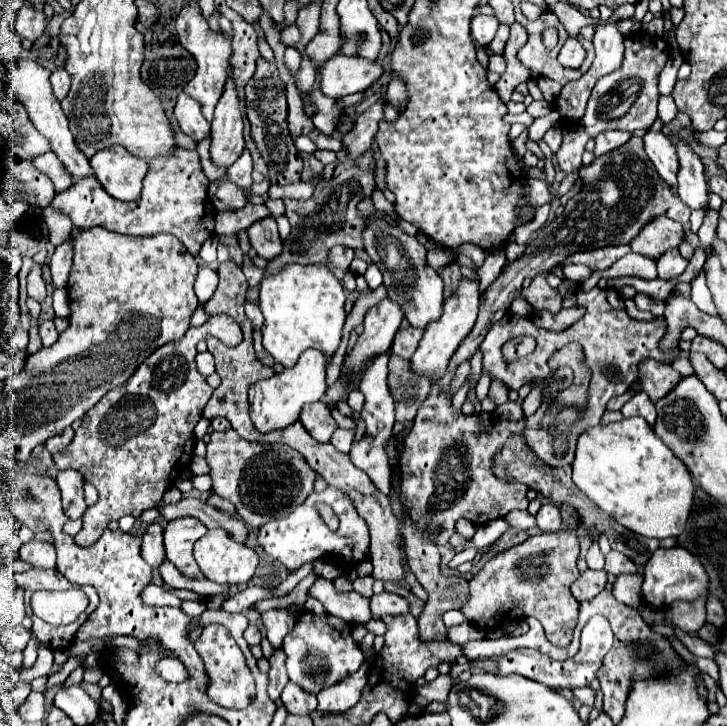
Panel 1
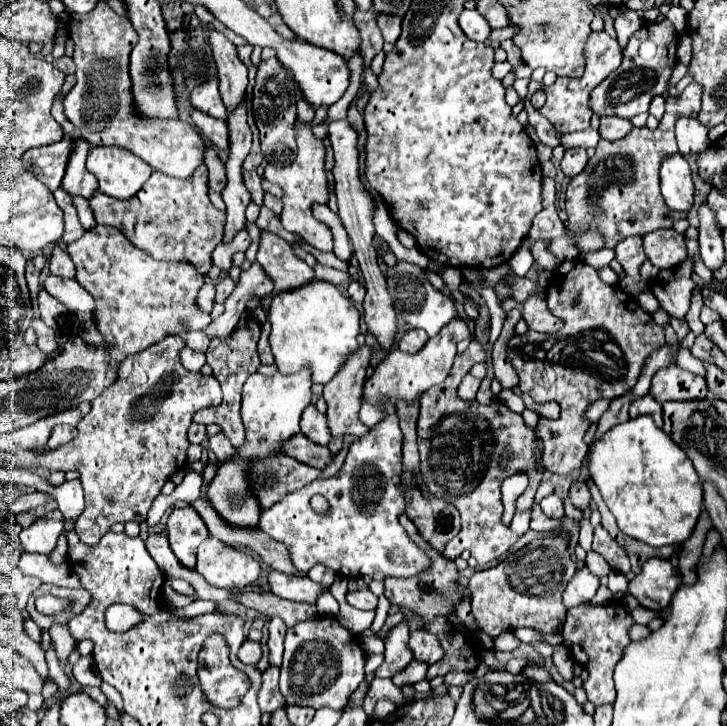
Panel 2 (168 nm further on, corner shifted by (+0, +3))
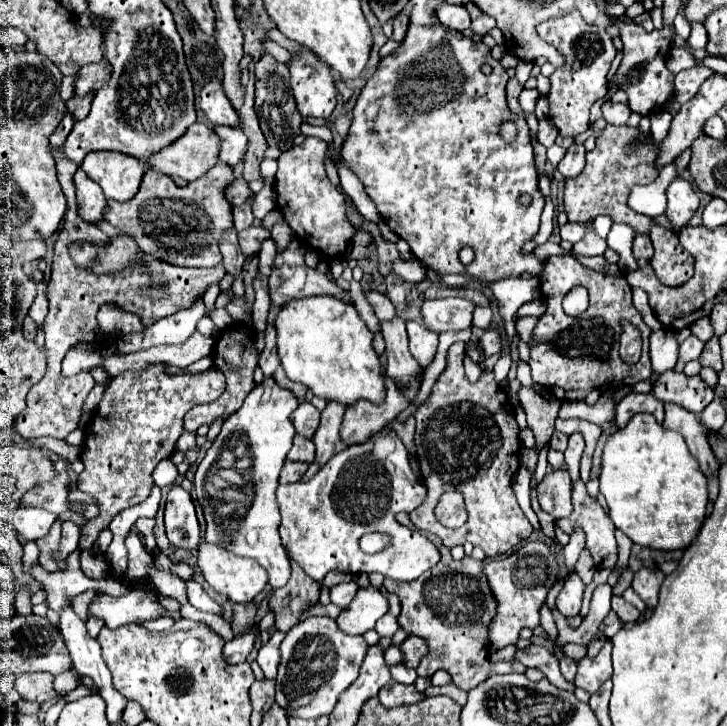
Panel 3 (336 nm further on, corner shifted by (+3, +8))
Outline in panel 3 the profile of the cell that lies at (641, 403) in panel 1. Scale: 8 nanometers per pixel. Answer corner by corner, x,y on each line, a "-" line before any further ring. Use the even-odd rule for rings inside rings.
628,394
618,402
616,408
616,426
622,428
624,422
628,422
638,412
650,412
656,416
656,420
662,424
664,420
664,404
656,400
652,394

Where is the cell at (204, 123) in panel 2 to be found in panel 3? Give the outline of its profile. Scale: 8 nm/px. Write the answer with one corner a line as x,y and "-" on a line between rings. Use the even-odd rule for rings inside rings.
214,126
218,138
220,138
220,162
228,166
236,166
242,156
246,154
246,136
238,128
230,126

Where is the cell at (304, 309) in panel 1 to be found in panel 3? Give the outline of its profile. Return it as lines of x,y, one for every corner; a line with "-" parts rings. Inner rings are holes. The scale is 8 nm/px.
310,296
290,300
278,310
274,326
278,358
290,380
302,382
324,400
338,400
342,404
354,404
358,398
368,398
372,402
380,402
384,398
384,372
372,348
372,332
360,320
352,304
346,304
334,296

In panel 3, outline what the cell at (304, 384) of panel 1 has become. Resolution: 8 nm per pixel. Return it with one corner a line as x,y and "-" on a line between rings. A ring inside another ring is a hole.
274,376
264,378
260,384
254,384
250,394
246,396
242,408
230,416
210,450
206,452
204,460
198,464
196,470
196,480
194,480
194,490
198,504
204,510
206,518
206,542
212,542
220,548
226,548
234,552
236,556
248,556
256,560
260,566
266,568
268,572
268,584
272,588
282,588
288,578
290,578
290,564
286,554
274,554
274,546
282,546
280,534
278,534
278,524
280,524
280,514
276,508
276,486
278,486
278,474
282,470
282,464
286,460
288,450
292,448
292,438
294,438
294,424
290,420
292,412
298,408
298,398
294,396
292,390
282,388

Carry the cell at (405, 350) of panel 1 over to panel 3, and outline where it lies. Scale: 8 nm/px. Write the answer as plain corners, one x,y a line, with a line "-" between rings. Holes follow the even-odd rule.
406,322
406,330
408,330
412,356
426,368
434,360
438,348
438,336
418,322

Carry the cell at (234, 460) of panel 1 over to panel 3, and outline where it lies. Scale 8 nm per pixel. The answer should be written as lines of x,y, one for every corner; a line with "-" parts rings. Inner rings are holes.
286,460
284,462
284,468
280,472
280,484
290,484
290,482
298,482
304,472
308,470
308,464
306,462
292,462
292,460

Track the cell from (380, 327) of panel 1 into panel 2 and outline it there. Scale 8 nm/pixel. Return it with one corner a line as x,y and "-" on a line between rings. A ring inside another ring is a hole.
363,345
359,353
355,353
343,369
335,375
333,381
329,381
323,389
323,397
327,401
327,425
331,431
331,437
345,437
345,435
365,435
369,429
359,421
359,409
361,409
361,393
363,393
363,381
365,381
365,371
369,365
371,349

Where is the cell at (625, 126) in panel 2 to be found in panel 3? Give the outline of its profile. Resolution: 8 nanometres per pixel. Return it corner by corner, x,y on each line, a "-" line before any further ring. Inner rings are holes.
606,102
602,104
602,118
612,126
624,126
630,118
630,108
626,104

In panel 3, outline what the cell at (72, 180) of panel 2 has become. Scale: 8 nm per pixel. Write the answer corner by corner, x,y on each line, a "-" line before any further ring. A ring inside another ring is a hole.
80,168
74,174
74,186
76,186
76,200
78,200
80,216
92,224
102,220
102,212
106,206
102,188

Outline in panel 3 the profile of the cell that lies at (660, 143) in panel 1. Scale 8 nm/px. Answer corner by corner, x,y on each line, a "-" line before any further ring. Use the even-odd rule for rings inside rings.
674,178
666,190
666,196
668,196
666,216
670,218
670,222
678,230
688,226
688,220
692,218
692,214
698,208
698,196
694,192
692,182
688,182
684,178

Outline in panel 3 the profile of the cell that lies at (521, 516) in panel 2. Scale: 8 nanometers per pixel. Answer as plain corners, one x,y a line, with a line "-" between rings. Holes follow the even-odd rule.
549,443
544,446
542,449
542,454
540,454
540,458
538,458
538,463
536,466
536,472
534,472
534,478
536,478
536,482
540,482
544,476
546,476
546,468
548,466
547,455
549,451

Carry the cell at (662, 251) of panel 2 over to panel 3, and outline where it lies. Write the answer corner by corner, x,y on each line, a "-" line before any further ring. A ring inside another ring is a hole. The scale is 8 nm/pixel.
652,226
648,234
654,246
650,264
656,276
668,286
684,284
694,272
694,260
684,248
680,248
678,236
662,226

